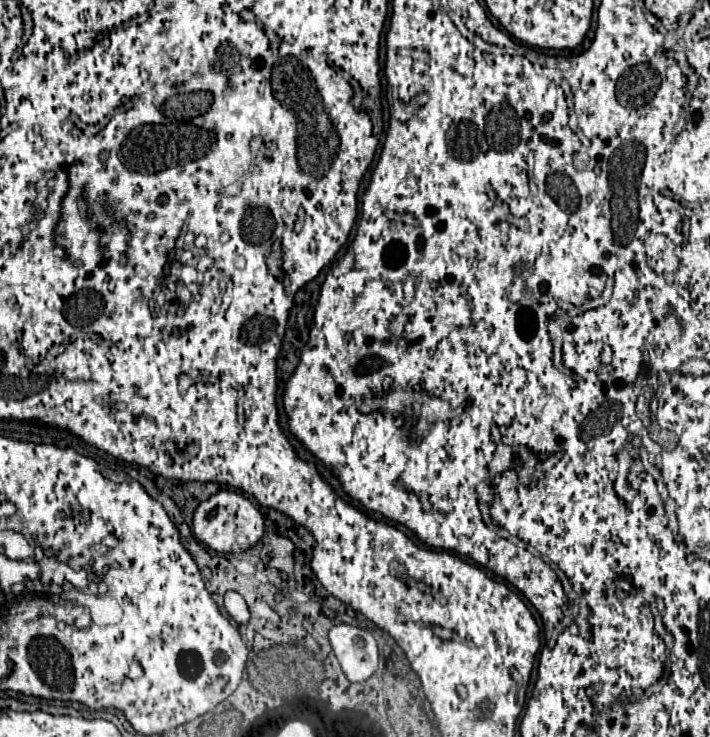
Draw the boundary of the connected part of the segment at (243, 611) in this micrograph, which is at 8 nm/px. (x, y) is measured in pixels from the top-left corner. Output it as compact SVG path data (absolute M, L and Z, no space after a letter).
M226 591L224 595L224 607L228 611L228 615L240 623L240 625L246 625L248 619L250 619L250 611L248 611L248 605L244 601L244 597L236 591Z

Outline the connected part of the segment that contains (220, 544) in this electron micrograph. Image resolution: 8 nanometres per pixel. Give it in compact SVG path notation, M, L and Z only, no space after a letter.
M222 489L196 507L194 517L192 517L192 531L200 543L204 543L206 547L210 547L214 551L240 553L240 551L246 551L248 547L256 545L258 539L264 535L264 517L252 505L250 499L246 499L244 495L240 495L236 491Z

